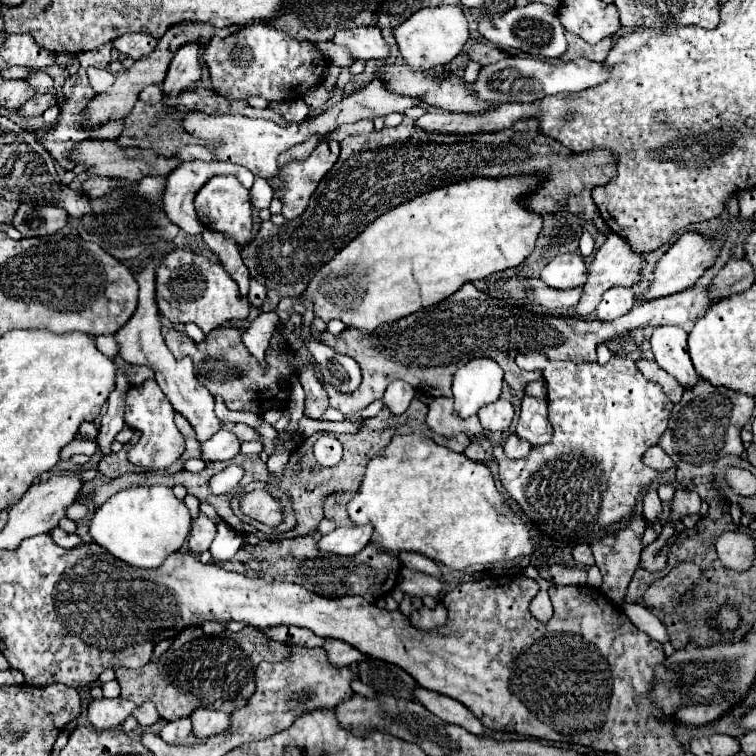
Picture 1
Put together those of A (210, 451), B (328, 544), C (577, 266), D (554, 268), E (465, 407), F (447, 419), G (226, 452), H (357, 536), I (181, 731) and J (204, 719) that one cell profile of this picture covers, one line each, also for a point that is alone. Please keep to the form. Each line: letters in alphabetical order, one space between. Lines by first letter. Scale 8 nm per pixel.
A G
B H
C D
E
F
I
J

